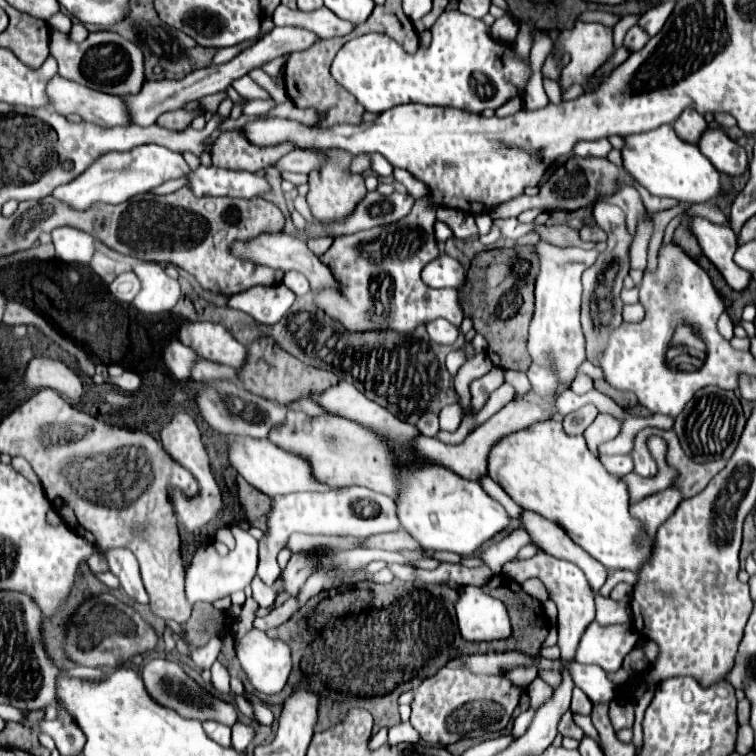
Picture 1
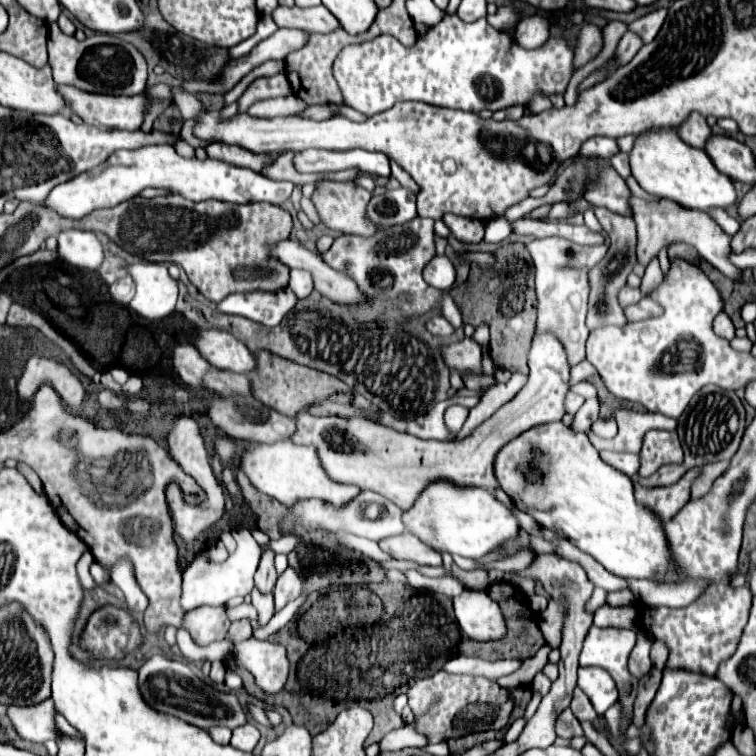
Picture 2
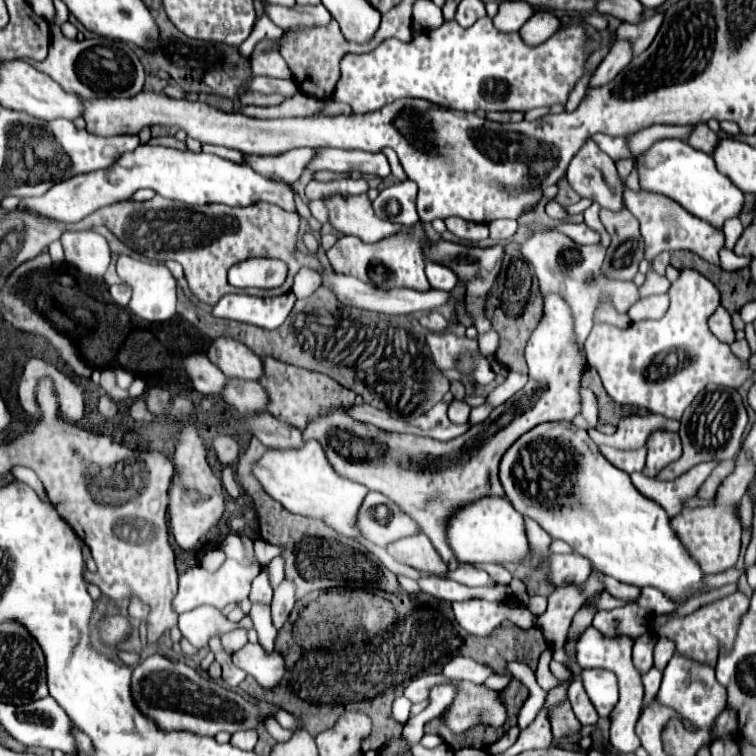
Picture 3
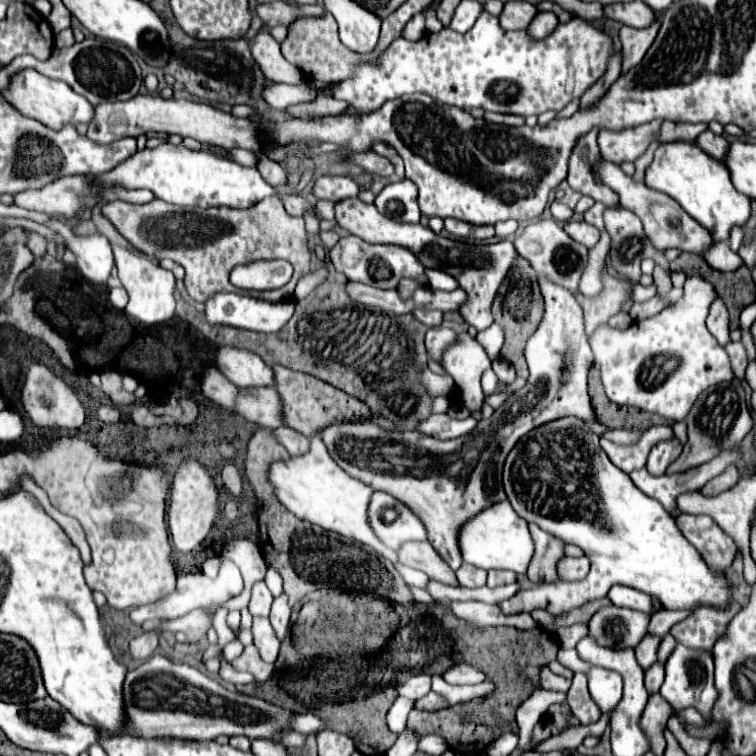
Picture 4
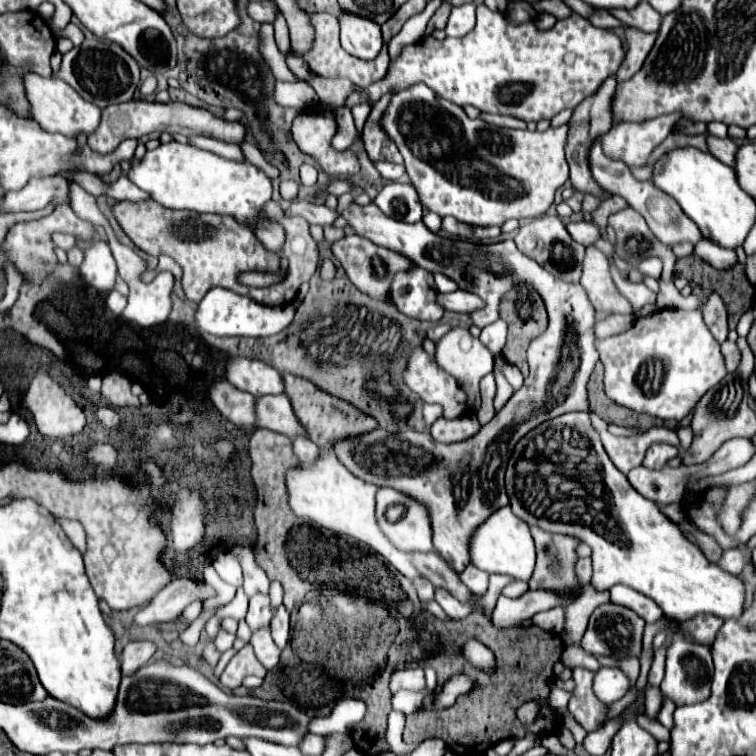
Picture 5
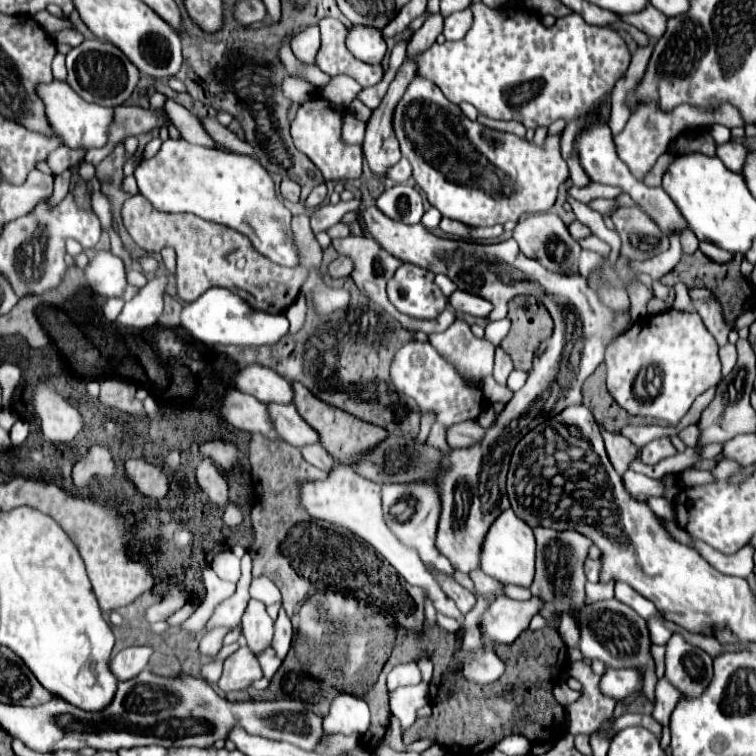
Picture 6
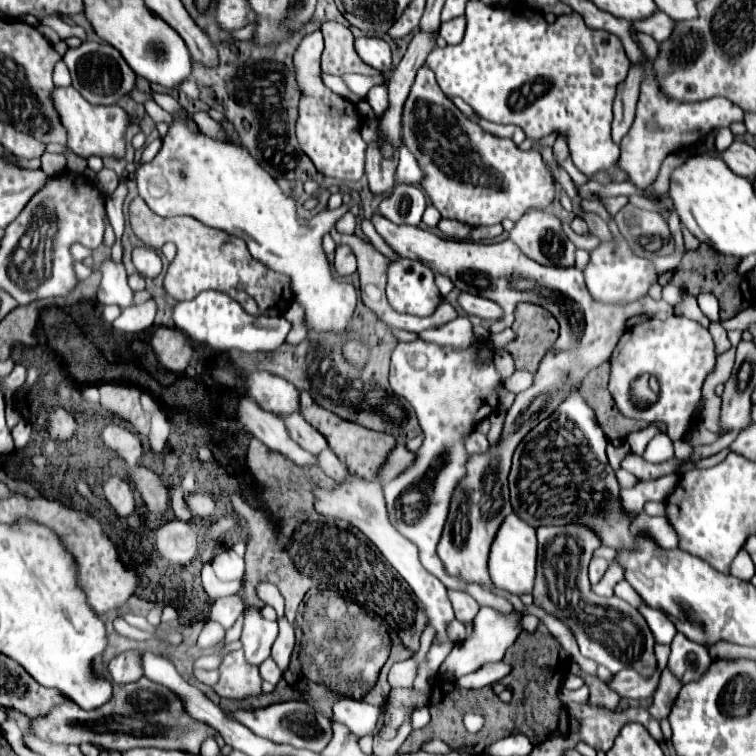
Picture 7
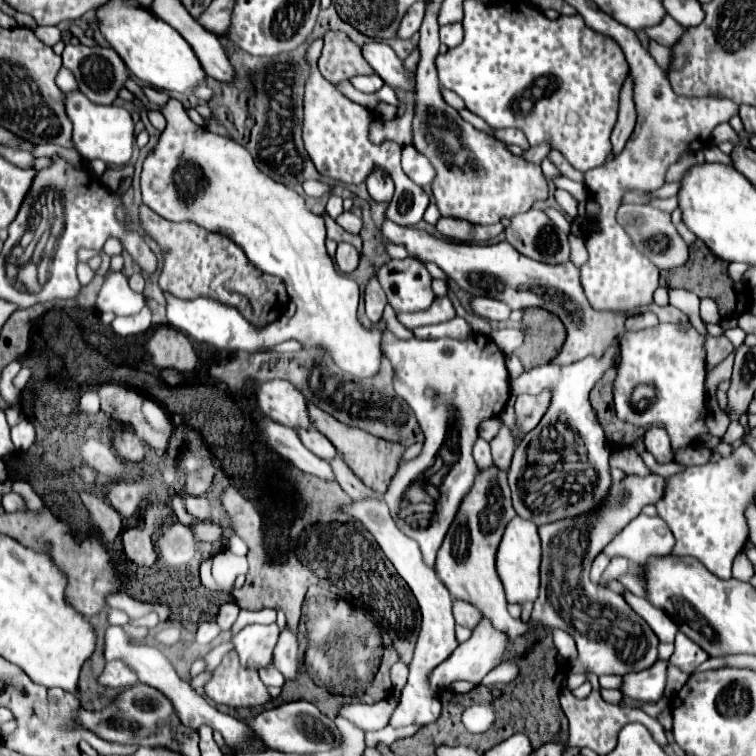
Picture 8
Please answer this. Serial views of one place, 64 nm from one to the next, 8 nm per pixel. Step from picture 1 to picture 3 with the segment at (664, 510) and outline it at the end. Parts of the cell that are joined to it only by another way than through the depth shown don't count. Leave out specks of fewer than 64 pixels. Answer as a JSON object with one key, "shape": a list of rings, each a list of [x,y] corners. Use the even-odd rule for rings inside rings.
{"shape":[[[714,460],[698,464],[698,466],[690,468],[686,474],[678,476],[676,480],[658,480],[658,478],[650,478],[642,472],[634,472],[634,474],[630,474],[630,478],[640,494],[658,502],[666,510],[668,516],[676,516],[682,510],[682,502],[698,492],[698,488],[704,484],[704,480],[710,476],[710,472],[716,466],[718,466],[718,462],[714,462]]]}

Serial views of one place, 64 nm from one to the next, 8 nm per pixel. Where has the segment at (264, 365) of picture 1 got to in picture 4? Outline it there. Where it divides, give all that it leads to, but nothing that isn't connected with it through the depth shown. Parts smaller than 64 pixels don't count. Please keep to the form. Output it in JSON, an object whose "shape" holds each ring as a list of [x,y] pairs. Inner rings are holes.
{"shape":[[[274,366],[274,374],[276,374],[276,390],[282,396],[284,402],[284,420],[290,428],[298,430],[300,434],[314,438],[320,434],[320,428],[328,428],[330,424],[338,424],[338,422],[370,422],[372,420],[372,412],[368,410],[368,406],[364,402],[360,402],[354,396],[344,394],[338,388],[332,388],[330,384],[302,374],[302,372],[294,372],[288,370],[284,366]]]}

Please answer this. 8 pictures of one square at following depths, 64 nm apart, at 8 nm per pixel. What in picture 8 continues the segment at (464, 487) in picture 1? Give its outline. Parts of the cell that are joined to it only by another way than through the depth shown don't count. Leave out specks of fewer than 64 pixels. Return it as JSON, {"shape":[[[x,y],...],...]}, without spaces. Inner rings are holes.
{"shape":[[[516,516],[502,536],[498,554],[496,554],[496,570],[500,574],[500,580],[506,590],[506,600],[510,604],[526,604],[534,602],[538,598],[540,590],[540,562],[542,562],[542,548],[540,548],[540,536],[538,526],[530,520],[522,520]]]}

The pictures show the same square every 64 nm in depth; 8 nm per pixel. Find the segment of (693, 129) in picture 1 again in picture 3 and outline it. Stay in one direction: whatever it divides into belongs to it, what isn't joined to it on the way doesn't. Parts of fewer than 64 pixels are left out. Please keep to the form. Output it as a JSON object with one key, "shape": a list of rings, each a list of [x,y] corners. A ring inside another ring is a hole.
{"shape":[[[698,124],[688,138],[690,146],[694,146],[696,150],[702,150],[706,154],[714,154],[718,142],[720,142],[720,136],[716,132],[712,132],[706,124]]]}

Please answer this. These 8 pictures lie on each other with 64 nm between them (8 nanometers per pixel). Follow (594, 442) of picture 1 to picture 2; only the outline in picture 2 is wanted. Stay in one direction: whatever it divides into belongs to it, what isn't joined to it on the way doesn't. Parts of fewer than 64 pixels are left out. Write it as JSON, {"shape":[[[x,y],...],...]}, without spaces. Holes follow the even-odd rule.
{"shape":[[[614,418],[596,420],[596,422],[592,424],[592,432],[598,434],[598,436],[602,436],[602,438],[612,438],[612,436],[616,436],[616,422],[614,422]]]}

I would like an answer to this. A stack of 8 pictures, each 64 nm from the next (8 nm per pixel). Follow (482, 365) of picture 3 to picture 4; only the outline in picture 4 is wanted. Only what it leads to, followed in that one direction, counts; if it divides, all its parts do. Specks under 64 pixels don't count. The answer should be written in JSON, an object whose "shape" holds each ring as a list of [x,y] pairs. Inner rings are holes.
{"shape":[[[492,370],[484,372],[484,376],[481,377],[481,386],[483,393],[486,394],[486,396],[494,394],[494,390],[496,390],[496,384],[498,384],[498,378],[496,378],[496,374],[494,374]]]}

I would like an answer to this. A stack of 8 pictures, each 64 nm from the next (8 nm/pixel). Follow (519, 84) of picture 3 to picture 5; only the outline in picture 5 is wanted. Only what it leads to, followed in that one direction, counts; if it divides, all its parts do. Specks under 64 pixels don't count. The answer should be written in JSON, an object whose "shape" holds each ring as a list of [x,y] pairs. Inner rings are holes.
{"shape":[[[478,4],[476,26],[464,38],[444,38],[442,42],[428,38],[410,44],[380,82],[368,88],[356,86],[356,90],[368,92],[374,104],[392,88],[400,92],[424,82],[438,96],[458,106],[472,104],[480,112],[540,122],[552,120],[566,108],[574,110],[582,100],[596,94],[602,82],[620,70],[624,56],[624,46],[614,32],[596,28],[578,14],[558,20],[550,30],[540,30],[532,20],[514,24],[506,14]]]}

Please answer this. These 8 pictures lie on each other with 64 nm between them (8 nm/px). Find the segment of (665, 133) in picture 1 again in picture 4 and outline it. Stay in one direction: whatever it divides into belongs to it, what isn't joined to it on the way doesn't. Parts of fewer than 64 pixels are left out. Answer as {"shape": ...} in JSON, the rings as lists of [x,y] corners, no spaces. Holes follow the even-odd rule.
{"shape":[[[662,144],[654,154],[654,162],[646,170],[644,182],[654,190],[672,196],[698,224],[712,234],[716,242],[728,242],[730,230],[736,226],[746,226],[752,214],[752,200],[734,188],[730,170],[724,166],[724,162],[706,156],[706,152],[694,144]]]}

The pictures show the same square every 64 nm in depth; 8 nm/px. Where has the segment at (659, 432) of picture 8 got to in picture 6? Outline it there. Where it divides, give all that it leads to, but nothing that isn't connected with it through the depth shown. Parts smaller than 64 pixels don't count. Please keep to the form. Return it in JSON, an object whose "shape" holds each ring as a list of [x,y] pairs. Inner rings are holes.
{"shape":[[[658,438],[658,440],[652,440],[650,444],[646,444],[640,452],[640,460],[644,464],[658,464],[660,460],[668,458],[668,456],[674,456],[676,454],[676,448],[672,446],[670,438]]]}

